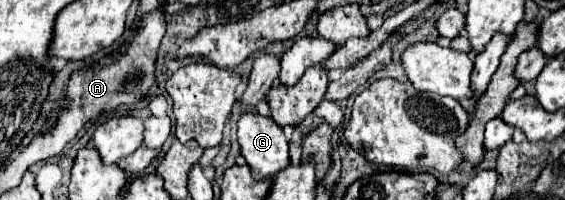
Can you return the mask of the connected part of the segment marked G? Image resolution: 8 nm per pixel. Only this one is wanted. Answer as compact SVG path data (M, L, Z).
M257 113L241 115L237 125L241 155L251 167L253 179L275 179L289 165L289 143L285 141L283 129L273 119Z

